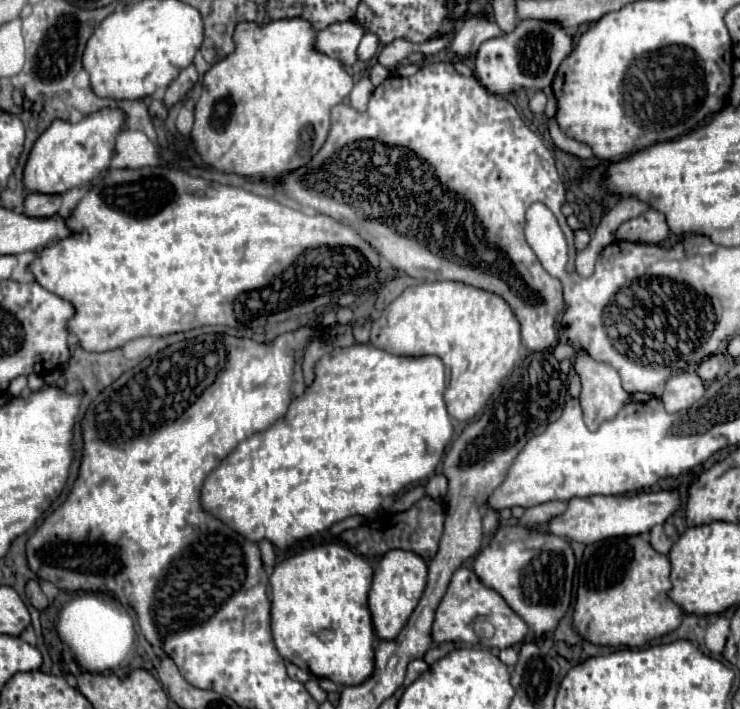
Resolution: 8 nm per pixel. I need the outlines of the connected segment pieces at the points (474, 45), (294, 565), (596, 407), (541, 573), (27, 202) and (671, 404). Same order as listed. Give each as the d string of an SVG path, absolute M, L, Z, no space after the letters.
M472 16L462 26L458 26L448 50L452 54L456 54L456 56L470 56L470 54L478 52L478 48L480 48L480 44L484 40L498 38L502 34L504 32L498 28L498 24L492 18L488 18L488 16Z
M324 544L278 564L270 576L272 636L280 656L338 686L360 684L374 672L374 624L368 608L372 566L348 546Z
M578 354L574 370L582 382L580 404L588 428L598 428L604 420L614 418L626 402L630 402L628 392L620 386L618 372L610 364L600 364L588 354Z
M502 526L494 542L488 544L474 560L474 572L480 580L500 592L508 606L542 636L556 628L558 620L566 614L572 600L574 552L568 540L554 534L530 532L524 526Z
M26 194L24 197L24 214L26 216L36 216L36 218L52 218L60 210L60 200L62 196L54 194Z
M682 372L668 380L662 402L668 412L688 410L704 394L704 380L694 372Z

